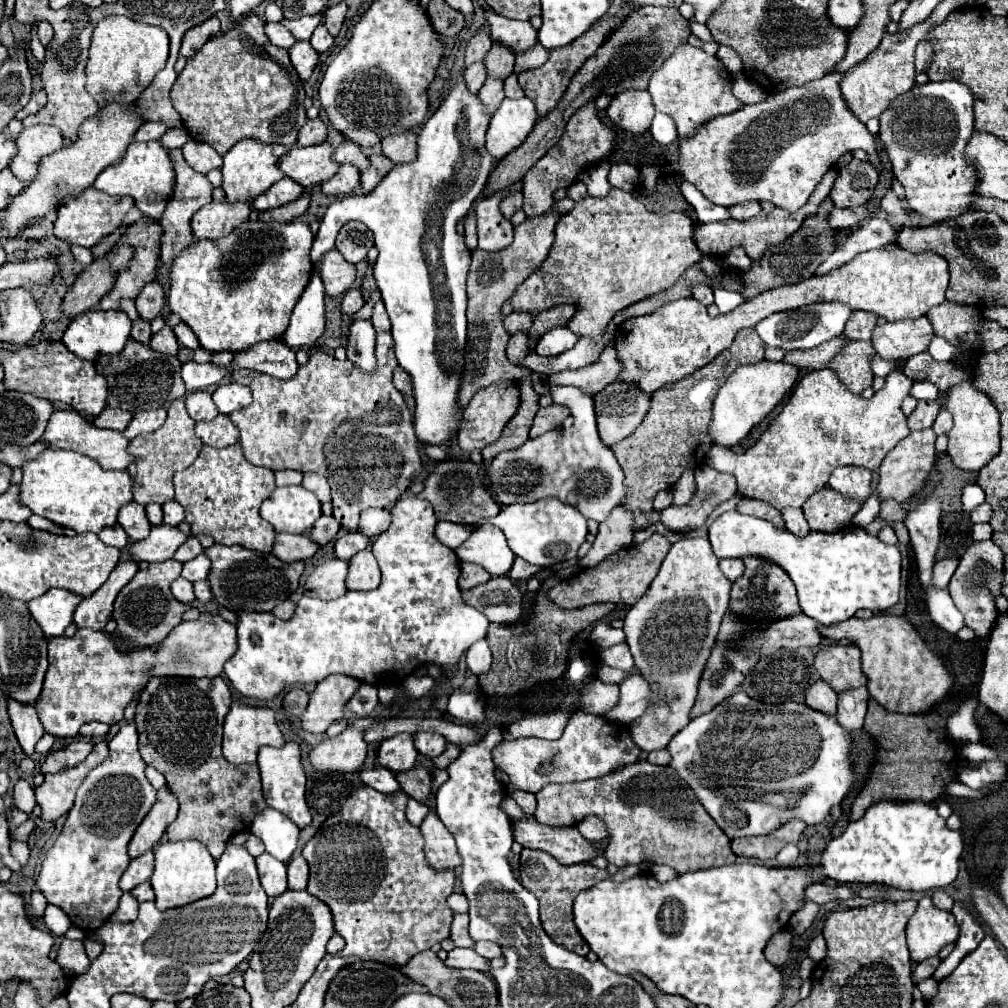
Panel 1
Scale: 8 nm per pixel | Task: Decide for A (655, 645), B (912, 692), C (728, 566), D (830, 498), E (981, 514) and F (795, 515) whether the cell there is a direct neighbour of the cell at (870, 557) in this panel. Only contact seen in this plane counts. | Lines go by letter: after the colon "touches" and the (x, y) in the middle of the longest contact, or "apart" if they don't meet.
A: touches (712, 548)
B: touches (834, 623)
C: touches (731, 558)
D: touches (831, 531)
E: apart
F: touches (795, 535)

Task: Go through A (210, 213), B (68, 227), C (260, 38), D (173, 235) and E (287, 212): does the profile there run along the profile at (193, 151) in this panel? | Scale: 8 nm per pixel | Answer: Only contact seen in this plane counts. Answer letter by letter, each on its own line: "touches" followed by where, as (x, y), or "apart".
A: apart
B: apart
C: touches (208, 145)
D: touches (190, 165)
E: apart

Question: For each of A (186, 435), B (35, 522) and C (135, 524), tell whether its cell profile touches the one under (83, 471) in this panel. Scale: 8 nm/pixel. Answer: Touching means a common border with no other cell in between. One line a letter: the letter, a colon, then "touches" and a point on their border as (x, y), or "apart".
A: touches (133, 484)
B: touches (54, 522)
C: touches (120, 510)

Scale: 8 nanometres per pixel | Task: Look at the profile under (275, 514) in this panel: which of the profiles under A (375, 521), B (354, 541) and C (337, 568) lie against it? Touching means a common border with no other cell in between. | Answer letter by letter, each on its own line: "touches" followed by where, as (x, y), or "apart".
A: apart
B: apart
C: apart

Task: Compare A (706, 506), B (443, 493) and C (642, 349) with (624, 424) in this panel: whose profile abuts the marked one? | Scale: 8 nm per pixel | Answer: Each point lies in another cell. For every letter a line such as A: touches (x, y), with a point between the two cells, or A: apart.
A: apart
B: apart
C: touches (634, 385)

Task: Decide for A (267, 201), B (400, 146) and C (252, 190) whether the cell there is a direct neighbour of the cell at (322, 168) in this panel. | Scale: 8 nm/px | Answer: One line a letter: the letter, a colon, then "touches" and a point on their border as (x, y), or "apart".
A: touches (296, 181)
B: apart
C: touches (279, 162)

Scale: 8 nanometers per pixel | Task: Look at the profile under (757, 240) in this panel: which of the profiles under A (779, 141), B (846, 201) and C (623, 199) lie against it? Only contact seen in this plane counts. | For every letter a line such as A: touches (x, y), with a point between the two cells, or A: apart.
A: touches (808, 198)
B: touches (833, 183)
C: touches (696, 242)

